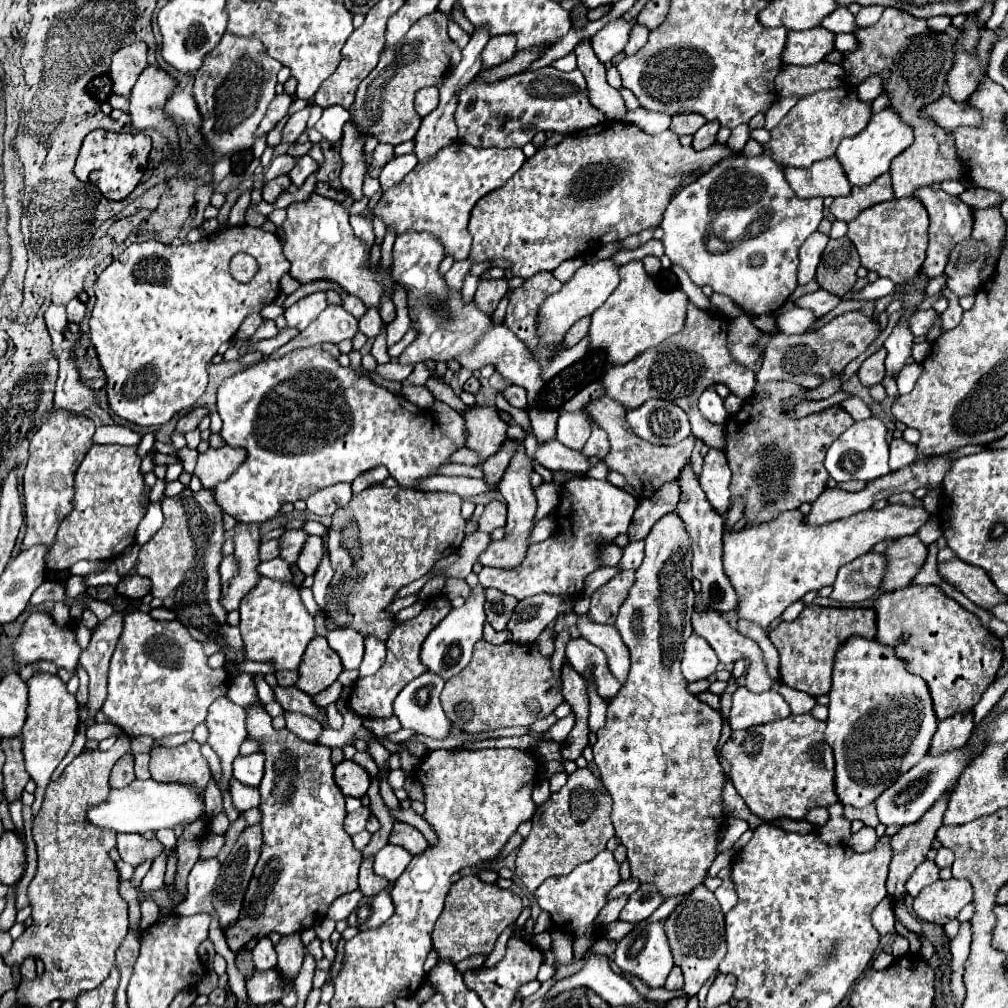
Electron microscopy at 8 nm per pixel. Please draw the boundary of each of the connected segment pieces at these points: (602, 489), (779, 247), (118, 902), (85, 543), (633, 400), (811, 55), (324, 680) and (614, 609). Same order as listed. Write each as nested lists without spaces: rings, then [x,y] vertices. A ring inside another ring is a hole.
[[[572,479],[562,487],[562,499],[556,511],[556,521],[558,521],[558,513],[564,519],[564,523],[560,523],[560,531],[564,535],[556,535],[556,537],[548,537],[542,543],[534,543],[528,547],[526,559],[522,561],[522,565],[514,567],[514,569],[494,569],[494,567],[482,567],[482,571],[478,573],[478,579],[484,587],[494,587],[500,589],[508,595],[514,595],[516,599],[528,599],[532,595],[538,593],[552,593],[552,595],[572,595],[572,597],[580,597],[582,595],[582,585],[586,575],[590,575],[594,569],[598,569],[598,549],[600,543],[608,543],[614,541],[616,535],[626,533],[634,509],[638,507],[638,499],[632,497],[628,491],[610,485],[608,481],[598,481],[598,479]]]
[[[754,129],[751,136],[760,136],[758,141],[764,147],[764,155],[752,159],[740,155],[714,165],[710,173],[690,183],[688,189],[682,189],[672,199],[660,227],[664,229],[664,253],[670,257],[672,265],[680,265],[688,273],[690,281],[698,287],[710,285],[716,293],[728,295],[748,317],[760,317],[776,315],[798,287],[798,251],[806,237],[818,229],[818,223],[822,221],[824,199],[798,199],[798,195],[784,179],[782,167],[776,165],[772,155],[766,151],[764,143],[770,139],[768,129]]]
[[[120,735],[118,741],[116,741],[108,751],[100,751],[100,749],[90,751],[90,749],[84,749],[84,751],[62,771],[62,775],[60,775],[56,781],[50,781],[50,785],[46,787],[46,795],[44,795],[44,803],[42,803],[42,807],[40,807],[40,815],[34,817],[34,827],[32,827],[34,841],[36,841],[36,847],[38,847],[38,871],[36,871],[36,877],[32,879],[32,883],[28,885],[28,899],[30,899],[30,907],[32,907],[32,925],[24,931],[24,935],[22,935],[18,941],[14,941],[12,951],[4,957],[6,965],[18,965],[18,963],[22,963],[28,955],[34,955],[34,957],[38,957],[38,959],[44,961],[44,967],[46,967],[46,969],[44,969],[44,975],[42,975],[42,977],[38,977],[38,979],[34,979],[34,981],[22,979],[22,983],[18,985],[18,1003],[20,1003],[20,1005],[26,1005],[26,1007],[44,1007],[44,1005],[48,1005],[48,1003],[54,1001],[54,999],[60,999],[60,1001],[70,999],[70,1001],[74,1001],[74,999],[78,997],[80,991],[88,991],[88,989],[98,987],[98,985],[108,977],[110,969],[114,967],[114,951],[118,949],[118,945],[124,941],[124,937],[126,937],[126,933],[128,933],[128,903],[124,901],[124,897],[122,897],[120,891],[118,891],[118,883],[120,883],[118,871],[116,871],[114,861],[112,861],[110,855],[108,855],[108,851],[116,847],[116,831],[108,831],[108,829],[104,829],[104,827],[92,827],[92,823],[84,823],[84,811],[88,811],[88,807],[94,807],[96,803],[104,803],[102,799],[108,797],[108,791],[110,791],[110,783],[108,783],[110,771],[112,771],[114,763],[116,763],[124,753],[128,753],[128,751],[130,751],[130,737],[128,737],[128,735]]]
[[[94,445],[88,451],[76,471],[74,509],[60,523],[54,545],[46,555],[48,569],[66,571],[82,559],[112,561],[134,545],[136,527],[148,505],[148,491],[140,463],[142,457],[138,455],[136,445]]]
[[[690,303],[688,317],[686,317],[686,329],[680,335],[672,335],[660,347],[638,355],[626,365],[618,365],[606,371],[602,379],[604,395],[618,401],[624,409],[640,407],[640,403],[646,403],[648,399],[672,401],[688,415],[692,433],[698,433],[698,437],[708,447],[724,449],[724,427],[712,425],[700,415],[698,405],[696,405],[698,397],[710,385],[724,383],[734,395],[738,395],[740,399],[746,399],[752,393],[752,387],[756,381],[752,371],[738,365],[730,357],[726,349],[726,337],[728,337],[728,321],[722,315],[710,315]]]
[[[824,27],[808,31],[788,31],[782,61],[790,65],[820,63],[830,51],[834,51],[832,39],[832,31],[824,31]]]
[[[314,637],[306,647],[306,653],[298,667],[300,679],[296,687],[314,697],[316,693],[330,687],[342,669],[344,667],[340,663],[340,657],[330,649],[326,637]]]
[[[618,571],[616,577],[612,577],[606,585],[602,585],[590,599],[590,617],[598,623],[610,623],[614,625],[616,615],[624,599],[628,597],[628,591],[634,583],[634,571]]]

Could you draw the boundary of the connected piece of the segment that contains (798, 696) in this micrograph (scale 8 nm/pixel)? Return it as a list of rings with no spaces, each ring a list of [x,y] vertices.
[[[774,683],[772,685],[772,691],[784,695],[786,703],[790,705],[792,713],[796,715],[802,715],[802,713],[810,713],[810,709],[816,705],[816,699],[804,691],[798,691],[798,689],[792,689],[792,687],[786,687],[784,683]]]

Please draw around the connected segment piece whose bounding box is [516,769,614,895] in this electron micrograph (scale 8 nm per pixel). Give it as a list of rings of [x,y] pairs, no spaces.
[[[578,769],[568,775],[568,783],[562,791],[552,793],[548,801],[536,809],[532,831],[520,845],[516,857],[516,875],[532,895],[548,877],[568,875],[580,863],[594,859],[606,849],[608,839],[614,837],[610,811],[612,799],[608,791],[600,787],[600,781],[590,773],[590,769]]]

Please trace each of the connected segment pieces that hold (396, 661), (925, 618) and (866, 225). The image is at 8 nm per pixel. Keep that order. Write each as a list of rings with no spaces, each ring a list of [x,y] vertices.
[[[442,595],[434,597],[432,601],[426,603],[426,607],[422,609],[422,613],[410,621],[400,623],[394,633],[390,635],[390,639],[386,641],[386,663],[370,677],[360,677],[354,683],[354,691],[348,699],[348,705],[354,713],[358,713],[360,717],[378,717],[378,719],[386,719],[392,717],[392,703],[396,699],[396,695],[418,675],[424,673],[424,663],[420,663],[420,647],[424,643],[424,639],[428,637],[428,633],[448,615],[448,611],[452,609],[450,601]]]
[[[910,585],[892,593],[882,593],[876,599],[876,639],[880,643],[892,645],[896,655],[906,661],[910,673],[920,675],[928,687],[934,701],[934,711],[938,719],[952,717],[958,711],[970,711],[986,691],[986,687],[996,679],[1002,663],[1002,641],[994,637],[980,619],[966,611],[960,603],[948,597],[938,585]]]
[[[908,197],[868,207],[850,221],[846,235],[854,243],[862,267],[866,267],[868,271],[876,271],[880,277],[882,269],[872,269],[872,267],[884,267],[884,277],[900,285],[916,276],[922,267],[928,246],[928,227],[929,217],[926,207],[922,205],[920,199]]]

